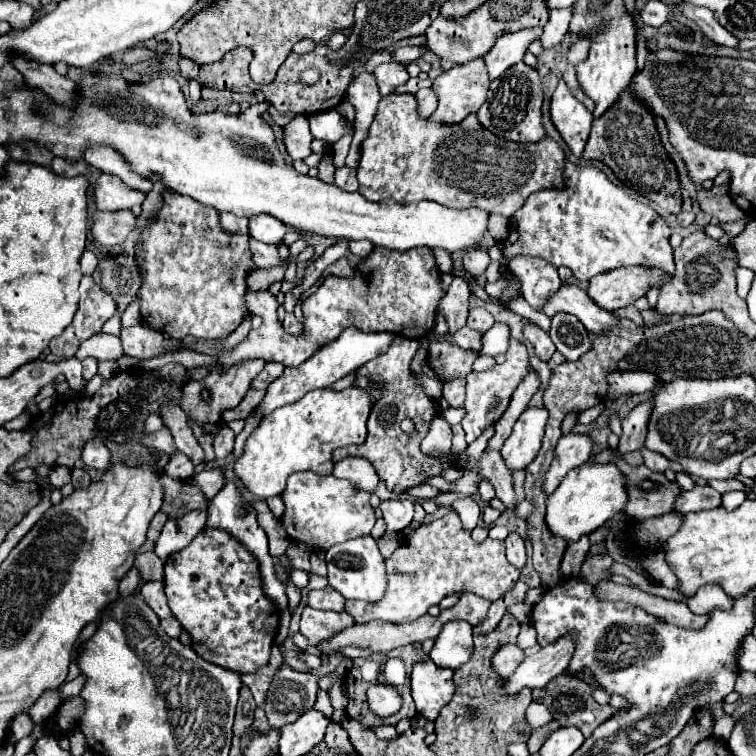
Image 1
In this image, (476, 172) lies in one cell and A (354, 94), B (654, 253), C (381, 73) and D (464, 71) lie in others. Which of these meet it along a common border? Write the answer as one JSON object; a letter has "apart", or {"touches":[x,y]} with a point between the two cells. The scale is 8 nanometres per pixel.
{"A":{"touches":[367,133]},"B":{"touches":[542,189]},"C":{"touches":[387,95]},"D":{"touches":[452,122]}}

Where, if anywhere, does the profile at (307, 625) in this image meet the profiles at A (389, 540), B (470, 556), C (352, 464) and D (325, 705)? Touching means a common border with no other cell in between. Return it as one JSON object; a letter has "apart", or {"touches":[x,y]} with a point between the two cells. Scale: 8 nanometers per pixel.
{"A":"apart","B":{"touches":[351,614]},"C":"apart","D":"apart"}

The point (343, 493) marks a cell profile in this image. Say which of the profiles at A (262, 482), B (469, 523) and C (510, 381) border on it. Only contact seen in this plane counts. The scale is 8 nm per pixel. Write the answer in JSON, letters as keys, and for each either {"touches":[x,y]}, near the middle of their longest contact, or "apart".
{"A":{"touches":[304,471]},"B":"apart","C":"apart"}

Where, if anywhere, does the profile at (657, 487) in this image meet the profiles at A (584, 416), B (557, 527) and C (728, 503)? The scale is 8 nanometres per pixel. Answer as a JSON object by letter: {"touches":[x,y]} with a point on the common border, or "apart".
{"A":"apart","B":{"touches":[626,483]},"C":"apart"}

